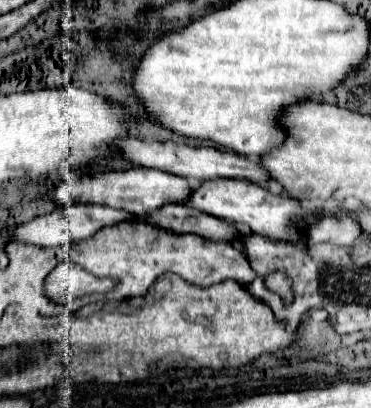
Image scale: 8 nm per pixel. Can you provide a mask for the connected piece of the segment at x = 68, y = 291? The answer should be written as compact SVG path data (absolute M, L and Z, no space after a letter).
M73 262L59 264L45 279L44 294L59 304L67 304L89 292L107 294L115 288L113 278L97 278Z

